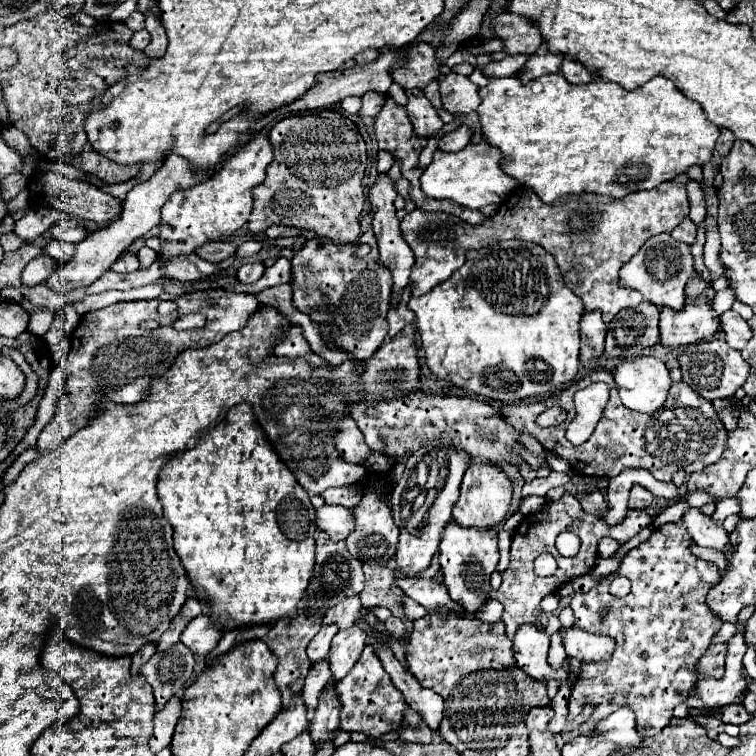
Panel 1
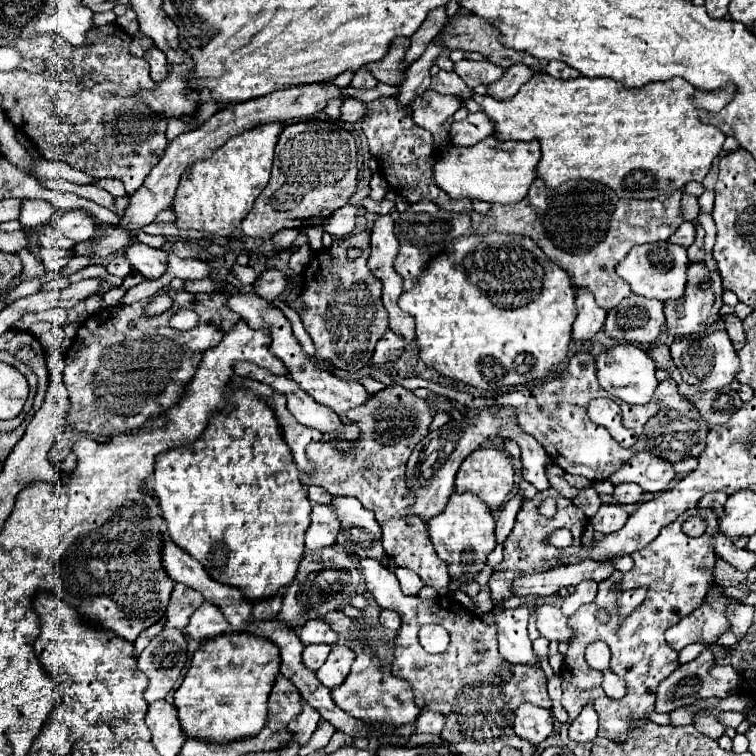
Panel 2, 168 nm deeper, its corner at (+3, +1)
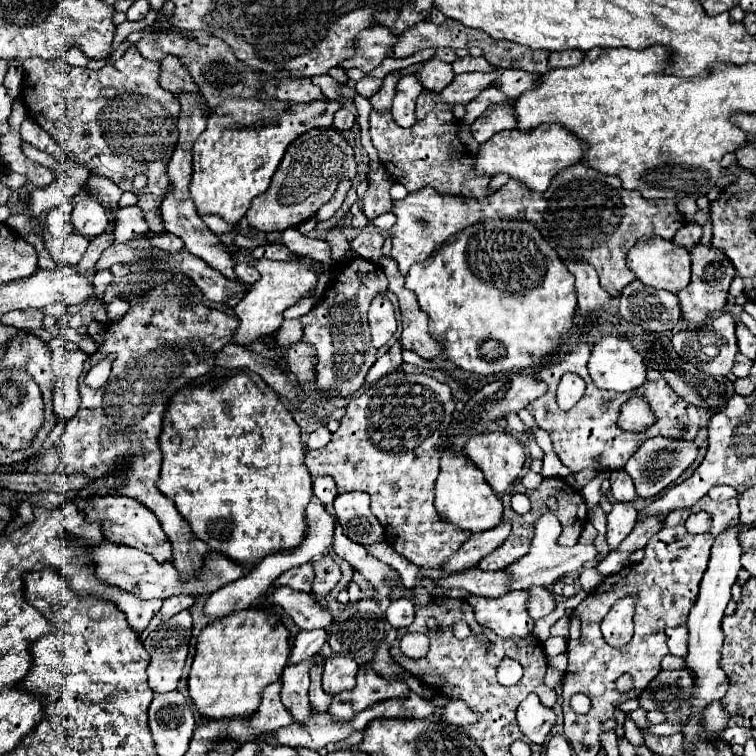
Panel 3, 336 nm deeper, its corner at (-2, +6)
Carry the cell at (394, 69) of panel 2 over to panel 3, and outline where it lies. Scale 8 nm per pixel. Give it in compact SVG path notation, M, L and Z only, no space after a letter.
M373 25L371 29L365 29L363 33L359 33L357 55L343 61L341 67L343 69L357 67L363 73L371 73L373 69L377 69L383 63L383 59L387 57L387 53L395 45L395 41L397 41L397 35L393 35L389 31L389 27Z

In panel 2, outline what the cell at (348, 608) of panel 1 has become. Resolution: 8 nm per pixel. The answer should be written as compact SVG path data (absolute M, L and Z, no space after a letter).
M310 620L300 628L300 640L304 646L310 644L336 644L338 634L322 620Z

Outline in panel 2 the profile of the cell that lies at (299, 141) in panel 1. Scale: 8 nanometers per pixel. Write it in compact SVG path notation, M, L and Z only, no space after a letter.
M310 120L284 128L276 144L274 168L266 190L242 220L242 232L252 238L270 240L282 228L323 225L334 210L348 204L356 192L356 140L332 122Z

